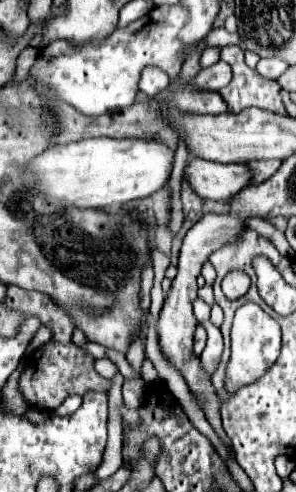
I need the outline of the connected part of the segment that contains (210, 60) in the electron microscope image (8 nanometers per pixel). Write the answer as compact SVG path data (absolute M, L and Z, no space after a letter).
M205 48L205 50L201 52L199 64L201 64L201 68L207 68L207 66L215 64L217 60L219 60L219 48Z

